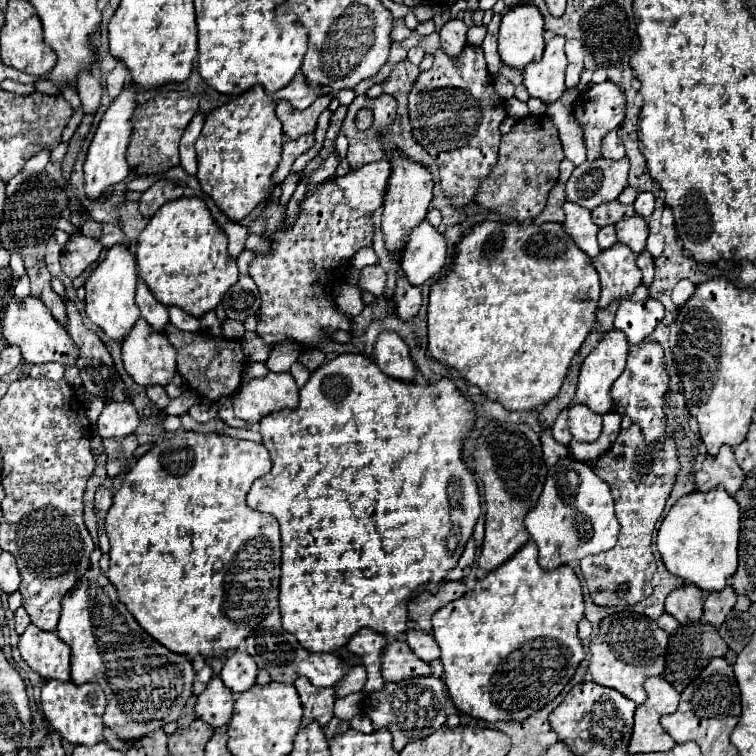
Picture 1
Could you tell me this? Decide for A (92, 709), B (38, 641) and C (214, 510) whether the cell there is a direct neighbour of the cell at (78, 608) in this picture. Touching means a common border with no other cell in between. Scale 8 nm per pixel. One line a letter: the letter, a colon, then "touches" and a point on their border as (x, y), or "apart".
A: touches (103, 693)
B: touches (70, 652)
C: touches (139, 623)

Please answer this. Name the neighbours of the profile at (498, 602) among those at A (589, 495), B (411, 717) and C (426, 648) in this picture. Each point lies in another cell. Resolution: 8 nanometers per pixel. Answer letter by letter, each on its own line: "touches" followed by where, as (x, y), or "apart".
A: touches (540, 565)
B: touches (445, 688)
C: touches (437, 644)

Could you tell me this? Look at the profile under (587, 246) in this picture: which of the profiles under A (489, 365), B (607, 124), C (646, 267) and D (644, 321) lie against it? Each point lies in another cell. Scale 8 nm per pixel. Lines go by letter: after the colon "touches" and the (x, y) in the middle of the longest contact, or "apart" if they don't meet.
A: touches (575, 243)
B: apart
C: apart
D: apart

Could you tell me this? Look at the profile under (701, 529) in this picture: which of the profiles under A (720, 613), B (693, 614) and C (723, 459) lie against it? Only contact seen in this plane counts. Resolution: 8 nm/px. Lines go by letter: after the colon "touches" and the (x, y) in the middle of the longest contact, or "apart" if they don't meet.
A: touches (718, 591)
B: touches (695, 586)
C: touches (714, 488)

